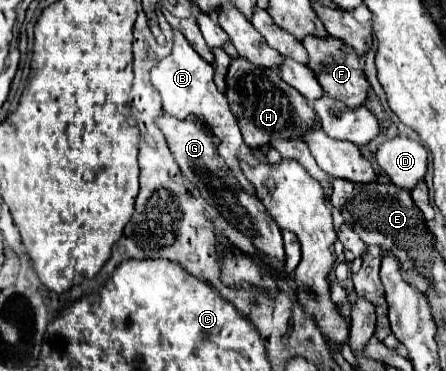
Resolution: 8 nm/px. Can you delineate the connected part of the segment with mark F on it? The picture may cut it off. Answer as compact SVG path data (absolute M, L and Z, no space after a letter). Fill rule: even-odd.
M306 36L302 40L306 52L308 52L308 68L314 72L316 80L320 82L324 94L338 98L342 102L346 102L350 108L356 108L364 102L366 92L370 88L366 76L364 76L364 60L354 52L352 46L348 46L346 42L334 38L334 36Z

